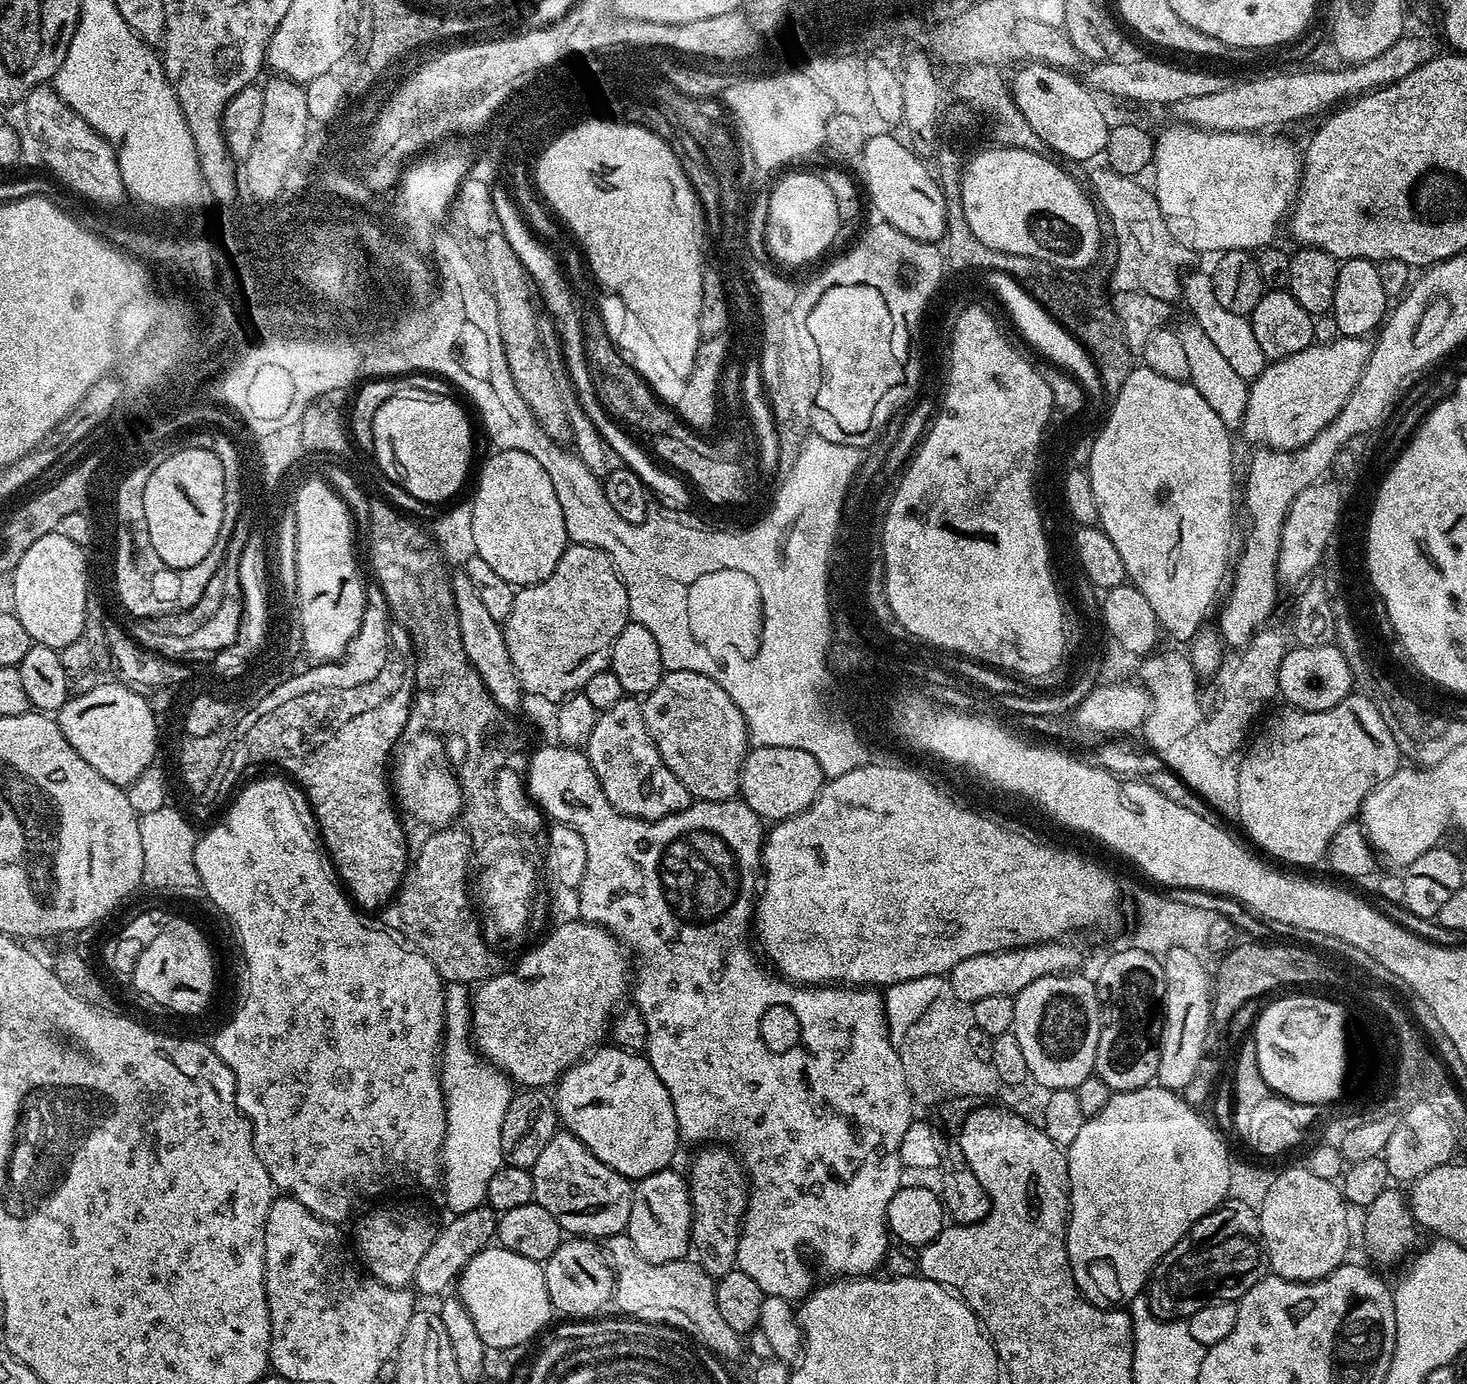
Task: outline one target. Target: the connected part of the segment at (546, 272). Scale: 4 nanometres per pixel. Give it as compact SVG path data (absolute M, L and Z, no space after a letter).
M494 188L491 189L491 194L493 217L498 225L498 230L510 244L510 248L527 272L528 278L535 284L541 303L544 302L547 312L551 315L549 317L556 328L561 359L563 364L566 364L568 372L566 376L569 383L571 384L575 380L588 380L588 371L583 357L582 336L584 335L584 329L580 327L578 319L581 309L572 300L569 277L564 273L559 259L556 260L553 254L532 234L529 223L516 216L516 212L514 212L512 204L508 202L506 194L502 190L495 190Z

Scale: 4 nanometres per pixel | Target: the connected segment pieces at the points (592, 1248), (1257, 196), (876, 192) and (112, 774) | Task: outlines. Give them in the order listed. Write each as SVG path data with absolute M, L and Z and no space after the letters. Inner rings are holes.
M568 1238L550 1254L548 1260L543 1261L544 1277L546 1278L546 1290L550 1294L550 1302L557 1313L566 1316L564 1318L591 1318L603 1313L604 1307L609 1307L610 1301L614 1296L614 1281L612 1278L612 1265L603 1247L600 1248L595 1239L592 1238Z
M1172 122L1154 140L1154 195L1170 234L1193 253L1259 250L1269 247L1280 228L1280 219L1289 215L1300 190L1302 156L1284 136L1260 132L1204 132L1186 124Z
M880 132L877 136L869 135L858 164L864 167L863 191L867 199L868 196L872 199L872 204L880 215L877 217L883 223L908 235L910 239L932 244L943 241L947 228L946 202L939 179L905 141L903 144L898 137L891 136L888 132Z
M102 682L94 690L90 690L90 694L72 696L55 713L54 719L60 725L66 742L70 742L70 746L74 746L74 750L78 750L78 754L82 754L82 758L86 758L86 762L90 762L90 766L94 766L94 770L102 774L102 778L127 786L133 784L147 768L153 767L158 731L157 713L143 700L144 696L139 691L128 687L126 683L115 683Z

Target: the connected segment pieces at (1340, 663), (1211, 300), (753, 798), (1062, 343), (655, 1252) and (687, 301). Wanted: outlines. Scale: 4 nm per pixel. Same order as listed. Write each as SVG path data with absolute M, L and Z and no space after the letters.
M1333 643L1326 646L1292 646L1282 658L1278 670L1279 695L1288 699L1293 708L1304 712L1321 712L1338 706L1353 691L1351 670L1342 656L1342 650Z
M1189 271L1180 285L1180 294L1182 304L1188 307L1187 315L1196 320L1198 326L1202 326L1202 330L1206 330L1206 335L1214 341L1214 346L1225 356L1226 363L1241 378L1251 382L1258 374L1262 374L1266 358L1262 354L1262 346L1258 346L1258 338L1254 338L1251 319L1247 316L1230 314L1230 310L1225 310L1218 303L1218 298L1214 294L1214 282L1207 271Z
M790 746L753 747L740 771L738 796L760 816L761 821L775 822L802 814L816 801L825 783L824 771L818 766L814 754Z
M1001 271L987 273L985 280L989 288L996 294L998 302L1003 307L1005 315L1009 321L1013 322L1015 331L1021 335L1028 346L1035 352L1040 352L1046 362L1066 371L1071 377L1081 385L1087 397L1093 401L1104 396L1101 386L1101 378L1097 372L1096 364L1092 356L1087 352L1087 348L1080 343L1075 335L1068 331L1060 322L1034 298L1032 298L1023 288L1019 281L1012 276L1002 274Z
M675 1167L663 1168L649 1176L635 1181L630 1202L630 1216L626 1235L634 1250L646 1262L661 1264L683 1260L689 1255L692 1242L692 1196L688 1192L688 1182L683 1175L675 1172Z
M593 126L563 136L560 144L555 144L552 152L544 155L538 175L553 206L560 209L559 223L565 224L584 247L582 256L596 275L595 283L616 288L616 292L636 308L636 316L648 324L648 332L652 332L652 340L660 344L660 352L668 356L668 364L672 364L680 376L688 376L694 370L701 341L698 316L702 310L705 253L700 252L700 232L702 234L705 221L700 199L678 152L677 156L650 128L641 133L637 127Z

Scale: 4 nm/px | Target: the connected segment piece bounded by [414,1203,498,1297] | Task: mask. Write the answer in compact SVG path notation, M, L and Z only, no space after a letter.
M487 1203L480 1204L476 1209L468 1210L466 1213L453 1215L450 1219L452 1221L444 1229L441 1227L437 1231L434 1242L430 1242L430 1250L426 1250L426 1254L422 1254L418 1261L415 1291L421 1297L422 1295L439 1297L447 1293L451 1289L448 1287L451 1284L453 1287L457 1283L461 1270L468 1265L470 1258L474 1258L474 1254L478 1254L493 1243L497 1219L498 1213L489 1208Z

